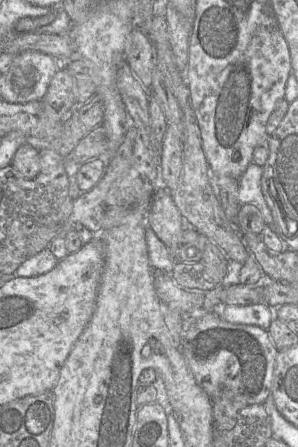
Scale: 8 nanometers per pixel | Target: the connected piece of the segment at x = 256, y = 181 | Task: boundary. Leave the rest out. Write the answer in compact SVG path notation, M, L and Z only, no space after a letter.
M251 163L239 178L238 200L241 205L252 203L262 212L264 222L267 226L274 228L275 224L270 208L268 207L261 190L261 178L263 167Z

